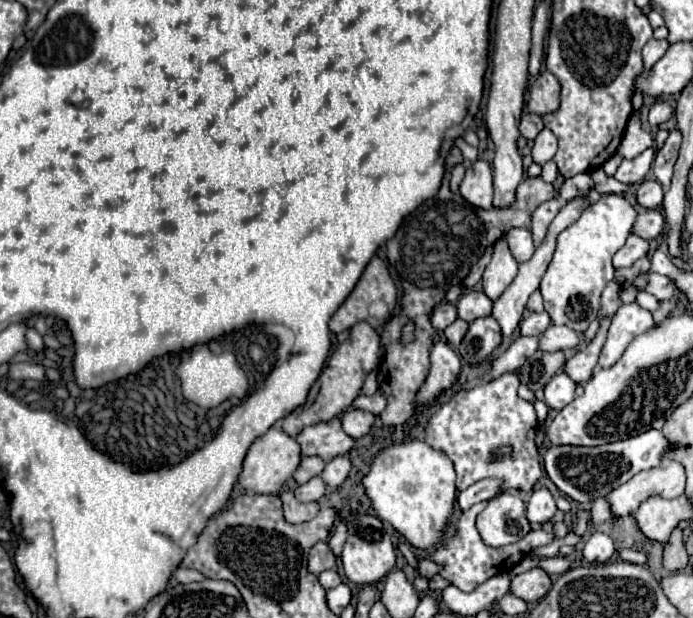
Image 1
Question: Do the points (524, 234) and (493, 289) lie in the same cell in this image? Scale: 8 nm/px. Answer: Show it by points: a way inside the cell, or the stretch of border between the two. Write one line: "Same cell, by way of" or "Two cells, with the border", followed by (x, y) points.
Two cells, with the border (501, 239), (505, 240), (505, 243), (509, 246), (509, 251), (511, 251), (513, 257), (515, 258), (515, 261), (517, 261), (517, 263), (519, 264)

